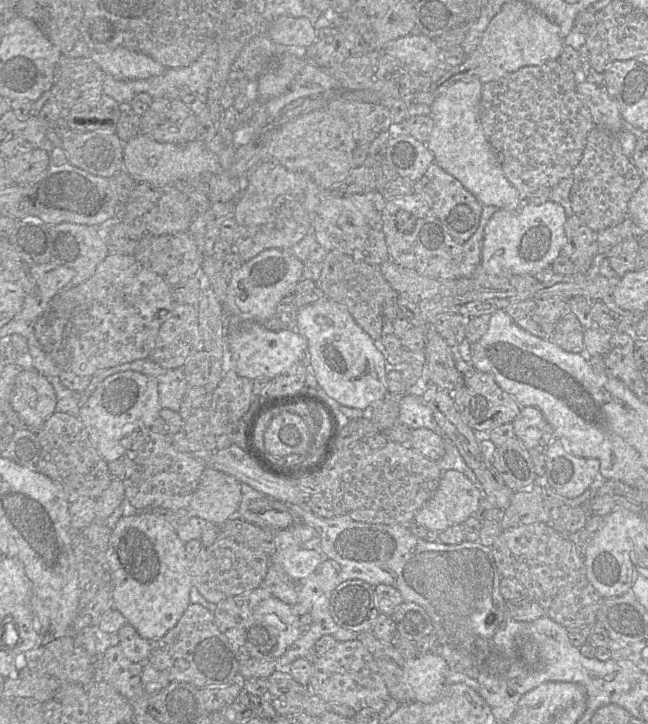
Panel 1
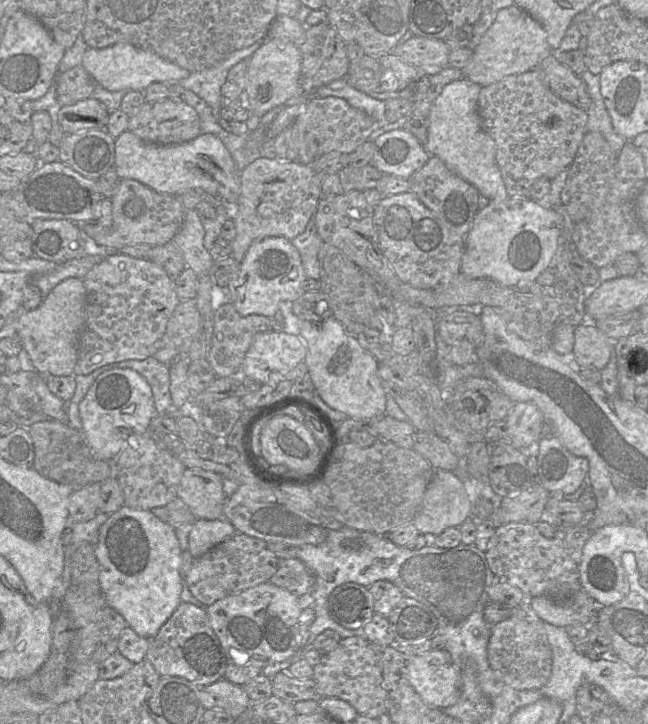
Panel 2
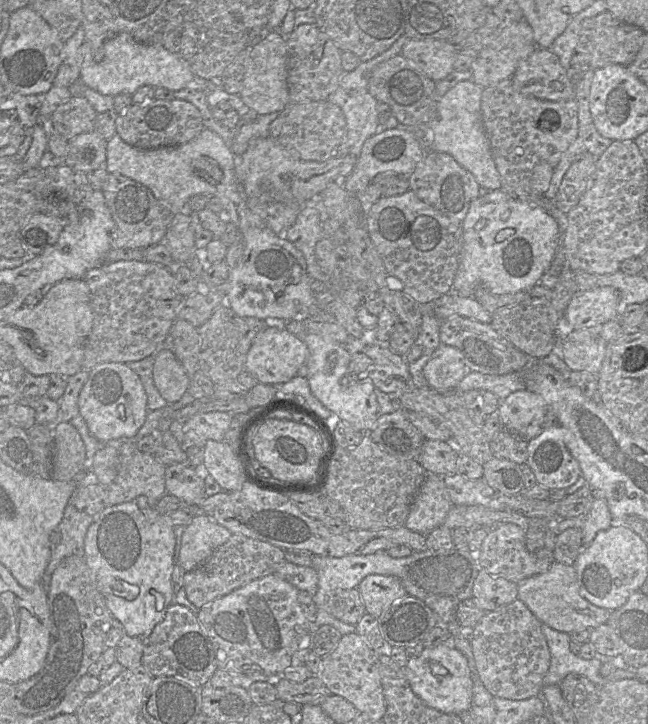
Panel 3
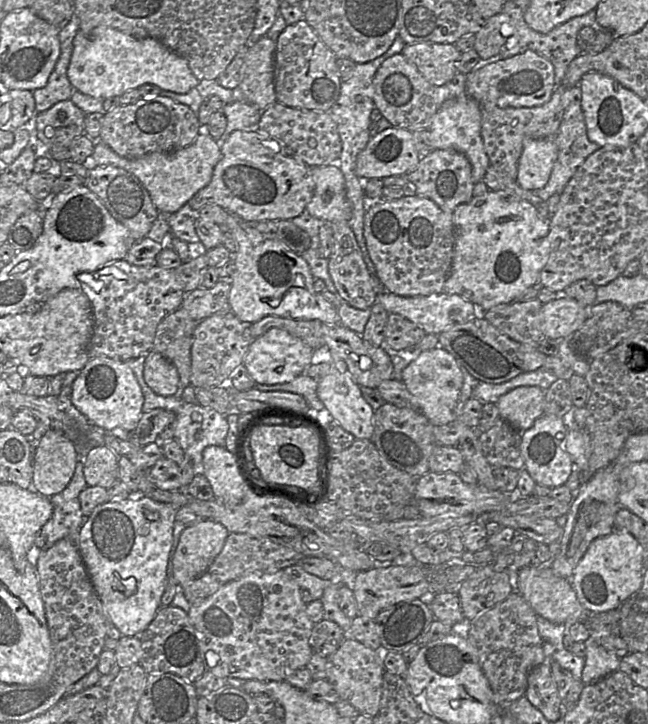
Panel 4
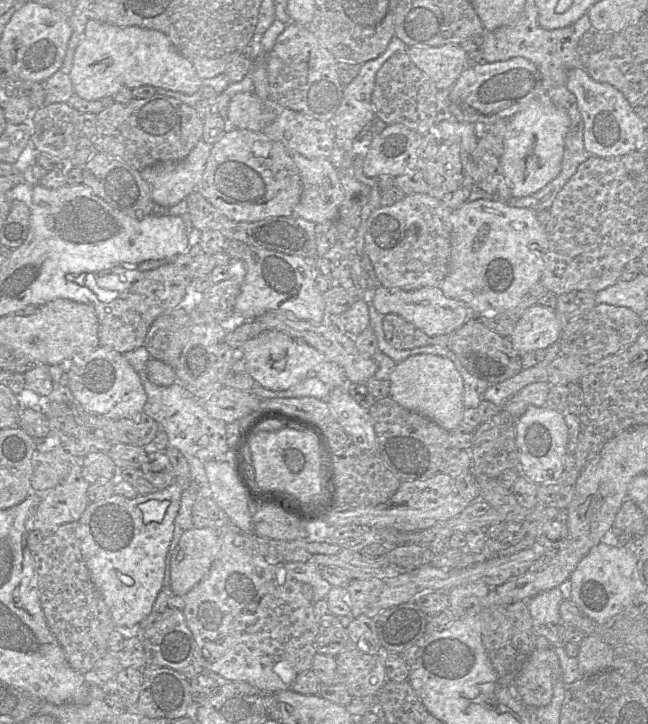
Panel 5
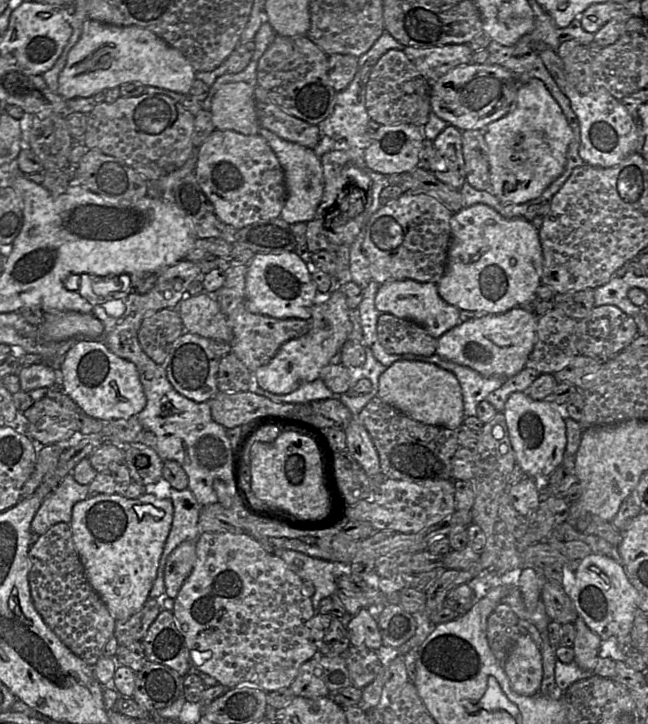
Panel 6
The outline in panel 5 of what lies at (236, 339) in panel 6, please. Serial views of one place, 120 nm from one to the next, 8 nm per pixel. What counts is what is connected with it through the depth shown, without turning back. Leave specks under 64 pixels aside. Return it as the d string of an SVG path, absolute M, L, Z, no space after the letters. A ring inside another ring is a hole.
M266 312L253 320L261 322L266 330L277 330L294 339L306 342L325 355L327 360L341 366L348 381L365 384L367 380L374 377L378 369L378 365L372 357L364 357L358 352L355 346L355 337L339 330L333 324L315 324L310 321L299 320L292 314L286 312Z

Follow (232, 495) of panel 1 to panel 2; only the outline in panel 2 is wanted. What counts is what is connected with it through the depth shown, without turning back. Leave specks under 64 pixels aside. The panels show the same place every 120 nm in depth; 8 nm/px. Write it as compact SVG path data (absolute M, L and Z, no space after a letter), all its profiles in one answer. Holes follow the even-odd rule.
M186 468L178 485L177 496L186 503L196 519L223 518L223 506L228 497L223 491L223 477L202 468Z

